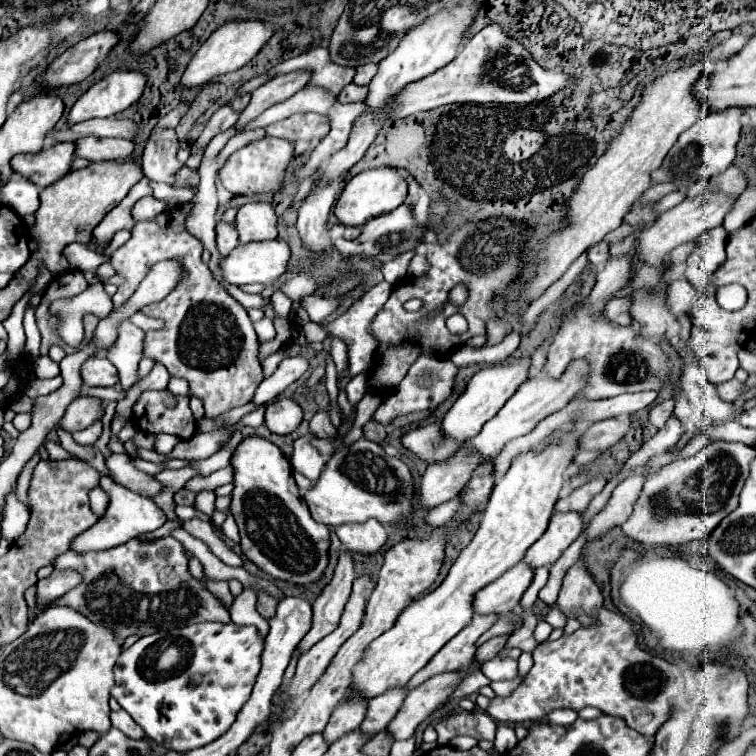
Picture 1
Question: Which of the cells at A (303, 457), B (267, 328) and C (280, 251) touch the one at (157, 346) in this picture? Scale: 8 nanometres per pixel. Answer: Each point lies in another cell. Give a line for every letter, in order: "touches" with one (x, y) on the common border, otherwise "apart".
A: apart
B: touches (256, 333)
C: touches (216, 280)

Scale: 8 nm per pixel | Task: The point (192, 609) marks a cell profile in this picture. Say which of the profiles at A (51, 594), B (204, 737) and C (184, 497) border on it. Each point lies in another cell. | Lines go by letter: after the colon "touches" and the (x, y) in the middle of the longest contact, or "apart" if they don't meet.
A: touches (72, 587)
B: touches (186, 625)
C: apart

